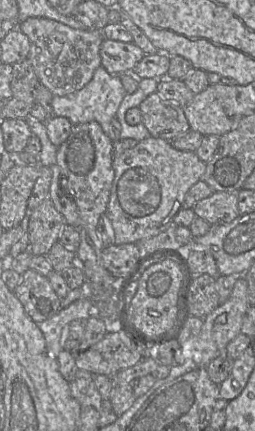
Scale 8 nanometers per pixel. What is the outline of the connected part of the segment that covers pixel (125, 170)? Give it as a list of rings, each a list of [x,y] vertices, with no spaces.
[[[152,136],[138,142],[120,156],[114,156],[114,180],[105,213],[113,228],[113,244],[143,242],[171,226],[174,216],[184,207],[186,193],[196,182],[202,180],[205,168],[206,163],[196,152],[177,150],[170,141]]]

